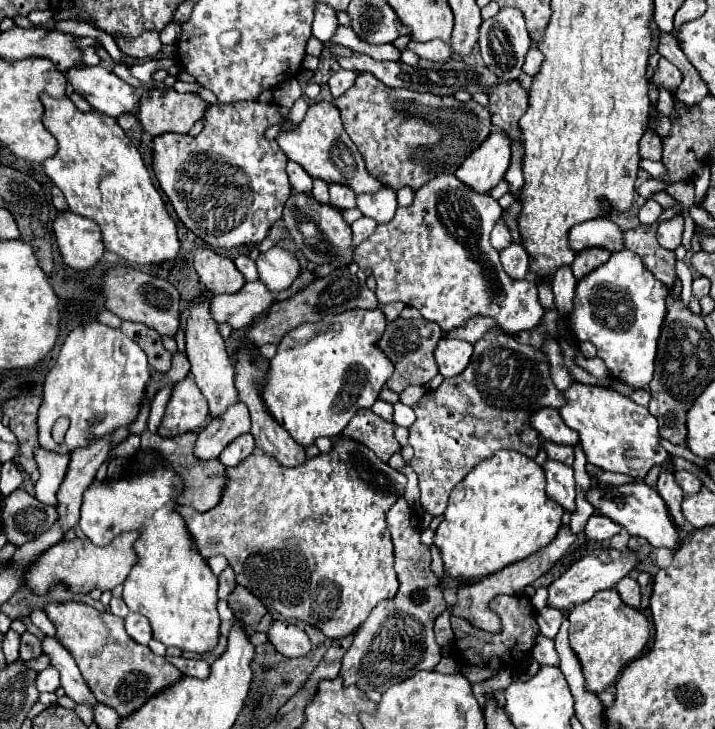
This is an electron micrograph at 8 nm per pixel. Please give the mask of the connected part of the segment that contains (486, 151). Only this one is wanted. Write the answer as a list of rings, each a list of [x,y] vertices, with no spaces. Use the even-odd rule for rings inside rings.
[[[493,131],[455,171],[455,177],[475,193],[487,193],[505,175],[511,159],[511,141],[501,131]]]

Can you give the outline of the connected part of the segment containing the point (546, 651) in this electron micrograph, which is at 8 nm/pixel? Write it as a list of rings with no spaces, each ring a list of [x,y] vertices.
[[[539,635],[537,645],[533,647],[533,659],[543,667],[543,665],[559,665],[557,661],[557,651],[555,643],[543,635]]]

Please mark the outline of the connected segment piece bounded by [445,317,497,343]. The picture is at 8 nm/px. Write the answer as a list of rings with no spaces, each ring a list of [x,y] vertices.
[[[473,317],[473,319],[467,321],[465,327],[455,329],[455,331],[447,333],[445,337],[453,337],[453,339],[463,339],[463,341],[475,343],[475,341],[479,341],[483,337],[483,333],[487,329],[493,329],[493,327],[497,327],[497,323],[493,319],[489,319],[489,317]]]

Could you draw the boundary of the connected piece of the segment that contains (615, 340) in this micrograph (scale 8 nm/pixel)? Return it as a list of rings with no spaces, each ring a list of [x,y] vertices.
[[[619,251],[607,263],[589,273],[575,291],[573,313],[569,315],[577,341],[589,341],[597,347],[611,377],[633,389],[649,385],[655,369],[657,341],[665,321],[667,289],[653,277],[633,251]]]

